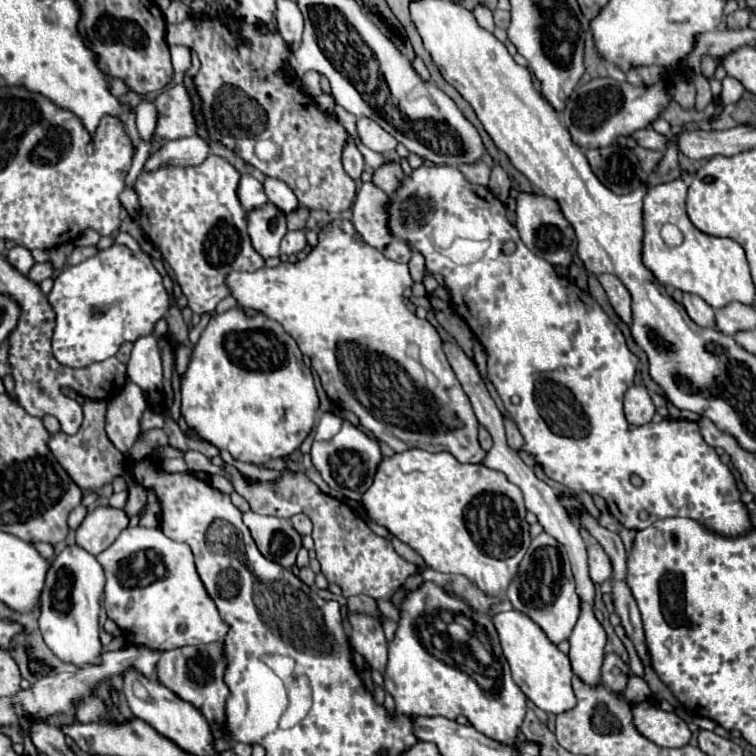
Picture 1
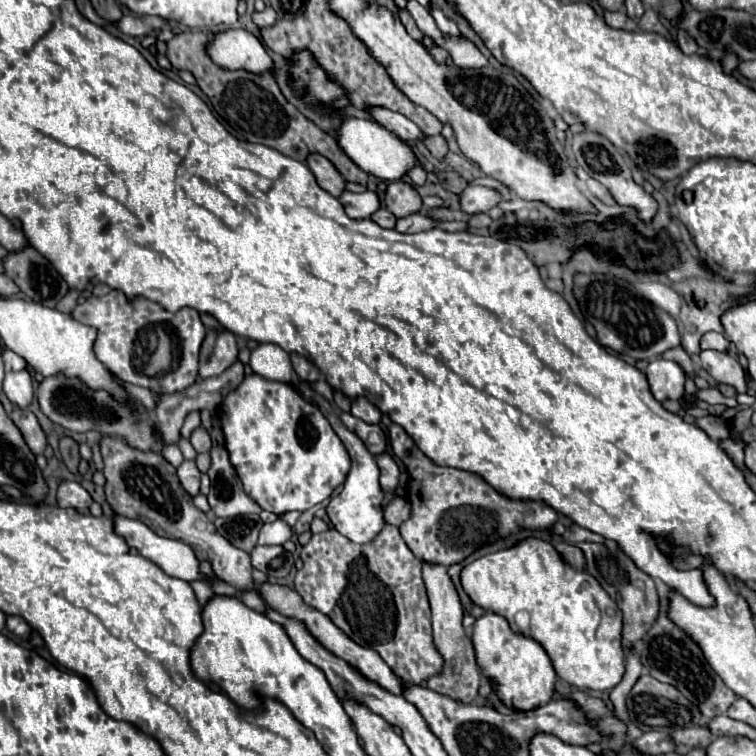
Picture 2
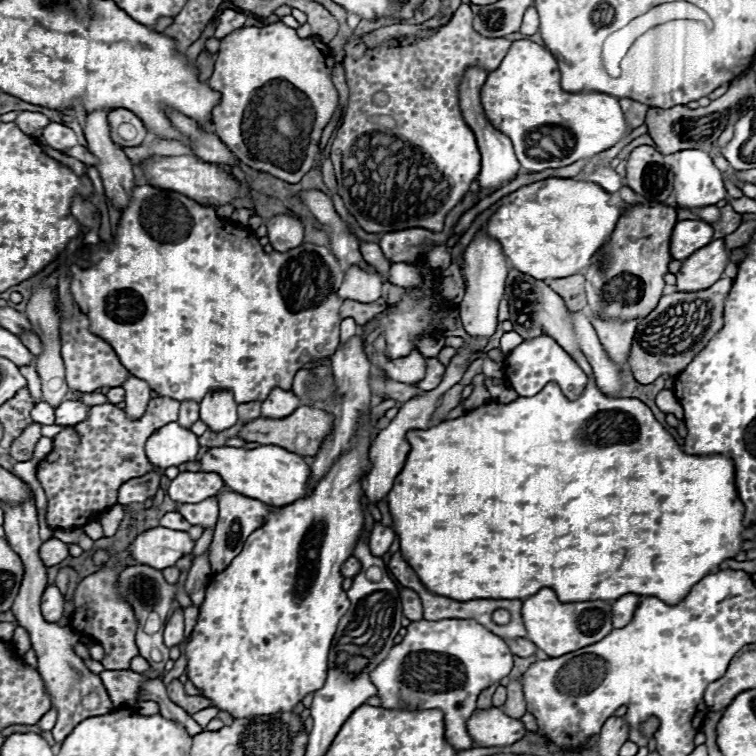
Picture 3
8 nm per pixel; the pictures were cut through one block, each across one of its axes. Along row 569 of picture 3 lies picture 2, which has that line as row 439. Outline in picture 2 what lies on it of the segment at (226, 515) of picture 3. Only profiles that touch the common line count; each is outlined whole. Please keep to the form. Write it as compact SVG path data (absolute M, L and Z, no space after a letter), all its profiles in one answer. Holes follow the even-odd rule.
M202 412L202 422L206 422L206 430L212 436L212 466L208 476L212 480L212 488L208 494L208 502L216 516L244 516L244 514L260 514L262 508L246 496L242 482L238 482L238 474L230 464L230 456L226 452L222 426L216 414Z

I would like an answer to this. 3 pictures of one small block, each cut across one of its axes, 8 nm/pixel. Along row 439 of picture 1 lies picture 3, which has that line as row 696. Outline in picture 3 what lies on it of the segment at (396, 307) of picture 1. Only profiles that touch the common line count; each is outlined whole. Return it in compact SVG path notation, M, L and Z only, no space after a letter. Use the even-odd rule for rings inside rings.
M420 620L412 622L408 626L408 632L400 644L396 644L388 656L370 672L372 684L378 688L376 696L382 700L380 708L386 710L398 710L398 708L412 708L412 710L432 710L438 708L444 714L444 738L454 750L468 750L472 748L472 740L466 732L466 720L472 716L476 710L476 698L478 694L502 680L504 676L510 674L514 662L512 662L512 652L508 644L492 634L488 628L478 624L476 620L440 620L440 622L430 622L430 620Z

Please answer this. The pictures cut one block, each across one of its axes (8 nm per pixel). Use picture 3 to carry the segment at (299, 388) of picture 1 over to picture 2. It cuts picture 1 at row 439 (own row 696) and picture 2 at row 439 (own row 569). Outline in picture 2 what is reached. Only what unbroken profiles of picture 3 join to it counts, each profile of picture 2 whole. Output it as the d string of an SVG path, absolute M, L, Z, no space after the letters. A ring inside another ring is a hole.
M258 374L246 376L244 382L224 398L220 406L220 418L222 430L226 430L230 462L234 464L246 494L264 510L274 514L284 514L290 510L304 512L330 498L334 490L344 484L350 470L350 454L346 446L334 434L322 412L314 404L302 400L292 386L266 380Z

